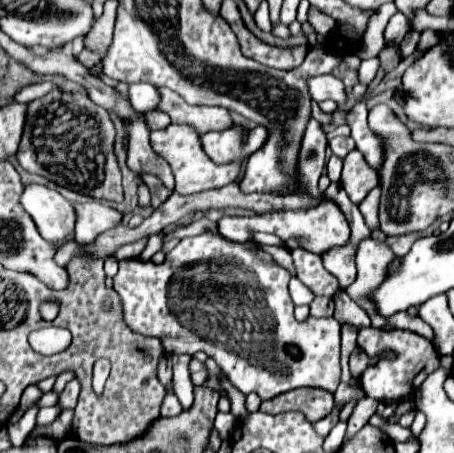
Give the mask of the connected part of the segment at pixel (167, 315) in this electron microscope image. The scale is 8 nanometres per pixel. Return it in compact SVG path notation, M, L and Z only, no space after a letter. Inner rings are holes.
M201 234L201 236L193 236L193 238L183 238L165 258L163 264L153 264L151 260L139 260L139 258L127 258L119 262L119 272L113 278L113 288L119 292L121 296L121 304L123 304L123 318L127 322L127 326L131 326L131 330L143 334L143 336L155 336L163 342L165 350L169 354L195 354L195 352L205 352L207 356L215 358L217 364L223 368L223 372L227 374L229 382L241 390L243 394L249 392L257 392L263 400L275 398L281 392L289 392L293 388L301 388L301 386L309 386L309 388L323 388L323 390L331 390L335 392L339 386L339 376L341 376L341 364L339 364L339 342L341 342L341 326L339 322L331 316L331 318L307 318L307 322L297 322L293 316L293 302L291 296L287 292L287 284L289 284L289 272L277 264L263 264L259 258L255 258L251 252L245 252L243 248L251 246L247 244L235 244L229 242L221 236L211 236L211 234ZM247 256L247 270L239 266L239 260L245 260ZM287 346L295 346L297 354L289 356Z

